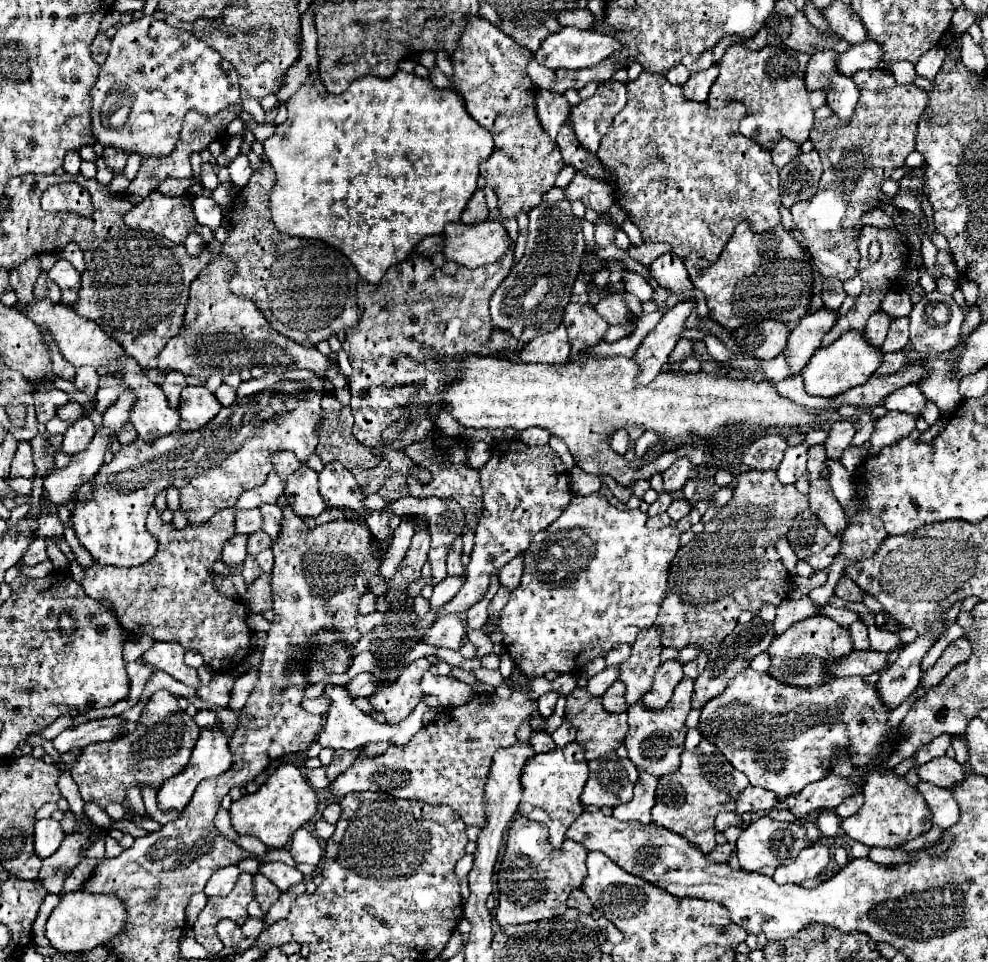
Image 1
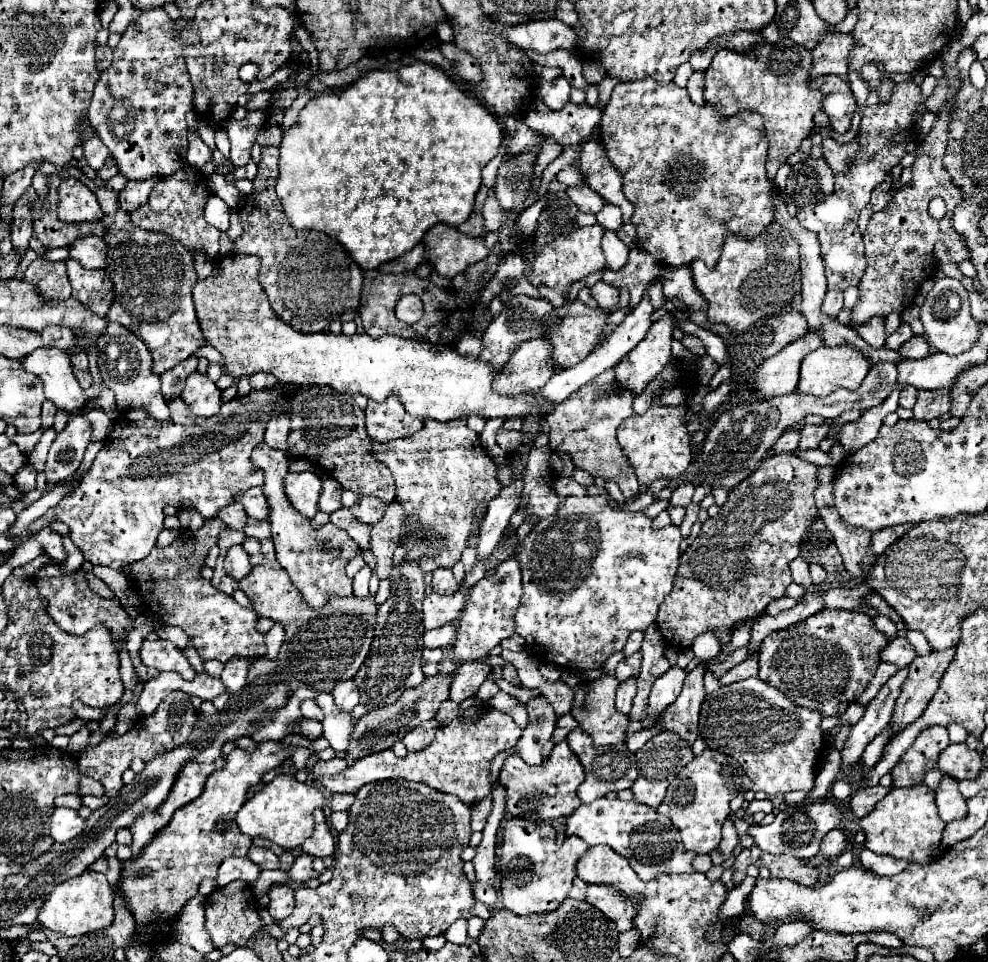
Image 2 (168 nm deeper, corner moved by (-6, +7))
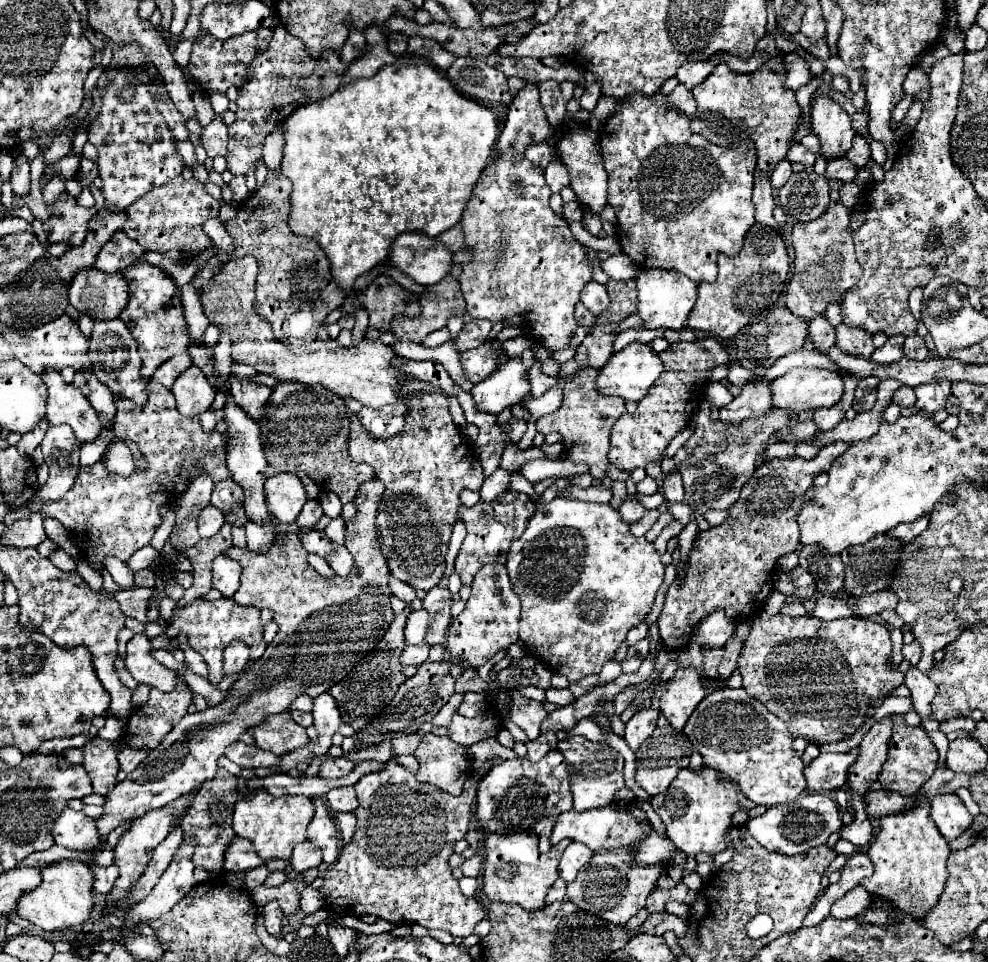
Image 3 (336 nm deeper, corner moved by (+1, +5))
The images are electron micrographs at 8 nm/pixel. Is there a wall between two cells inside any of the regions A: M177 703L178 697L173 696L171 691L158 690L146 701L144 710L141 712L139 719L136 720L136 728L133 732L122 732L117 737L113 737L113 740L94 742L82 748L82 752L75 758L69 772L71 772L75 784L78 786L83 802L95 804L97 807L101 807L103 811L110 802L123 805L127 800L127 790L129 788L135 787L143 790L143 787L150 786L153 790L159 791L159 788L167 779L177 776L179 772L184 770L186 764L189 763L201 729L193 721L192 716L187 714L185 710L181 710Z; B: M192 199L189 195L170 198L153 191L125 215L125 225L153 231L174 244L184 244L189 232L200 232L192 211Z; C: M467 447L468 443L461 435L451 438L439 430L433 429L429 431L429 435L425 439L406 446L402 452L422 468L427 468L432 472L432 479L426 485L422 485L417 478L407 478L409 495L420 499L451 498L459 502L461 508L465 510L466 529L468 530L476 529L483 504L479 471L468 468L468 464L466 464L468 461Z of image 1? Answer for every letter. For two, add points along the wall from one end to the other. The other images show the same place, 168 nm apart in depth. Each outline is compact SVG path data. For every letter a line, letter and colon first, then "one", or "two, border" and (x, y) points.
A: one
B: one
C: one

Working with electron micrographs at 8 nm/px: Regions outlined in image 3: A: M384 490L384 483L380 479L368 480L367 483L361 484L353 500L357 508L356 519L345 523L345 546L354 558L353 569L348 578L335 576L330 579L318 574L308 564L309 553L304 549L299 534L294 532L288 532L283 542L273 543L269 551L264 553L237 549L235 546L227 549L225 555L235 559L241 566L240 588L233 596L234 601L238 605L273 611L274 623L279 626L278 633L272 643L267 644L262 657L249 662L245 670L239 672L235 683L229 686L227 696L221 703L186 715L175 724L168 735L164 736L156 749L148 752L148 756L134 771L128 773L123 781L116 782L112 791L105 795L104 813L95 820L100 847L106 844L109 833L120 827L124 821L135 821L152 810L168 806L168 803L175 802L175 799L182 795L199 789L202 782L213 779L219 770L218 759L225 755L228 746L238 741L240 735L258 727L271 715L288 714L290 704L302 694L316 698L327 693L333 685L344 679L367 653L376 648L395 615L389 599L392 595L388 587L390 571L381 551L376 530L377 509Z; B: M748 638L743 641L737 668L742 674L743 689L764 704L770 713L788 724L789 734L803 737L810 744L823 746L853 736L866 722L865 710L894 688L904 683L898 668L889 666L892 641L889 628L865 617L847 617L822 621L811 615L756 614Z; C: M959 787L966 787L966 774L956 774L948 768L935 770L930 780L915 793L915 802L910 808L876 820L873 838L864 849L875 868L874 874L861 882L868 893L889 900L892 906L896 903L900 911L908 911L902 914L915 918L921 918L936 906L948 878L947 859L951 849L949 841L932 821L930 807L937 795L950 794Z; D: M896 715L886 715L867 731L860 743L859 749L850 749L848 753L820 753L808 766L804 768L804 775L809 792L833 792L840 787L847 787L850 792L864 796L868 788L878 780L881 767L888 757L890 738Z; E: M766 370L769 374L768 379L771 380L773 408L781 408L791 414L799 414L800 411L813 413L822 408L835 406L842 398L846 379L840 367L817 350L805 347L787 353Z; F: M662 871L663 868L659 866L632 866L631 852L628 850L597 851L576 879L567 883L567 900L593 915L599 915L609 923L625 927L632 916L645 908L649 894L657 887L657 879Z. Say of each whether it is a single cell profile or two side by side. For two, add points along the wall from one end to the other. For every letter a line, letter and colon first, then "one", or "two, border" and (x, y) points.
A: one
B: one
C: one
D: two, border (859, 749), (855, 761), (848, 768), (847, 786)
E: two, border (841, 371), (818, 366), (792, 367), (771, 380)
F: one

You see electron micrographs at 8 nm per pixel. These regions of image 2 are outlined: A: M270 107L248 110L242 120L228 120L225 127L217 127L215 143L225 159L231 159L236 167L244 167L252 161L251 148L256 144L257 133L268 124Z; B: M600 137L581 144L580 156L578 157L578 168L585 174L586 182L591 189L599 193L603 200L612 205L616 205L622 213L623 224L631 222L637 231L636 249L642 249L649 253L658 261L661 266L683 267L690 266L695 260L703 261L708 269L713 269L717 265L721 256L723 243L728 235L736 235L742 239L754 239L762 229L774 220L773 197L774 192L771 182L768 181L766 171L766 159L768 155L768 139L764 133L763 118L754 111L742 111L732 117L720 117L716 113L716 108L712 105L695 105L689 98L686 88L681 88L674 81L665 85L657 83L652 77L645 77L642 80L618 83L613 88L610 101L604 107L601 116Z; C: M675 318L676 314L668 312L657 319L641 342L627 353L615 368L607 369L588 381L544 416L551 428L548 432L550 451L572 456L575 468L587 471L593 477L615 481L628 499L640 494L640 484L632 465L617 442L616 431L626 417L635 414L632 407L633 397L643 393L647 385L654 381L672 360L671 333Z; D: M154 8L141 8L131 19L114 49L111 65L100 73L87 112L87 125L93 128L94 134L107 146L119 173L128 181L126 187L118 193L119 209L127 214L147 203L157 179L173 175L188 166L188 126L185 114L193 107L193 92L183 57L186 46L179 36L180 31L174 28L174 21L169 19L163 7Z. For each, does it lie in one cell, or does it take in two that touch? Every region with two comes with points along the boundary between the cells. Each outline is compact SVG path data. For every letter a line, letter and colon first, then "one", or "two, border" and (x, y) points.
A: two, border (225, 127), (229, 142), (230, 157)
B: two, border (599, 139), (606, 156), (618, 171), (621, 178), (622, 192), (633, 207), (630, 221)
C: two, border (614, 368), (613, 375), (616, 384), (620, 388), (629, 390), (634, 395)
D: two, border (156, 179), (153, 177), (140, 181), (128, 181)

